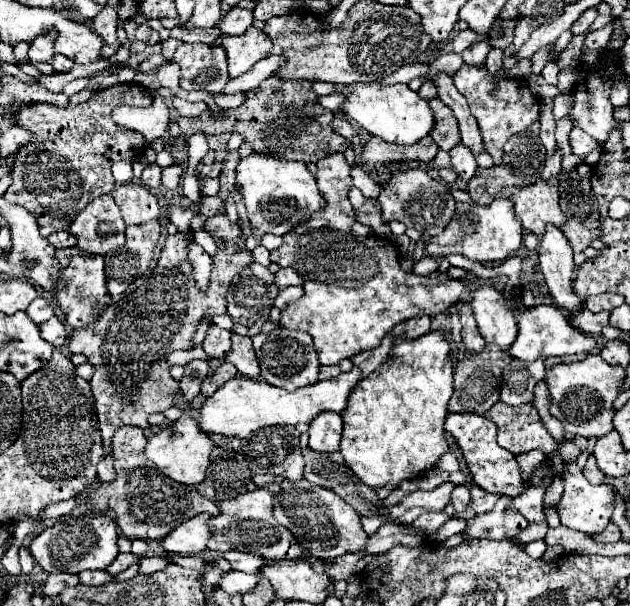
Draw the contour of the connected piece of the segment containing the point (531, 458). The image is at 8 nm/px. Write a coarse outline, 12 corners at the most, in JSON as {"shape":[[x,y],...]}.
{"shape":[[542,451],[518,455],[522,473],[528,477],[538,463],[546,459]]}

